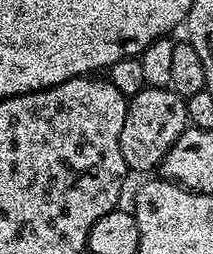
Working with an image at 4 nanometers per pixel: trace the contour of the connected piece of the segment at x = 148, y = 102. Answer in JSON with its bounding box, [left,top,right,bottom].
[120,85,189,171]

